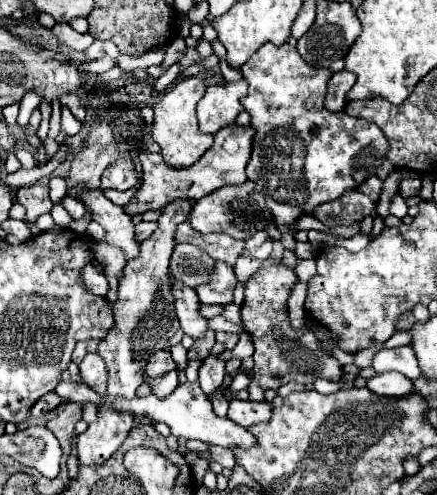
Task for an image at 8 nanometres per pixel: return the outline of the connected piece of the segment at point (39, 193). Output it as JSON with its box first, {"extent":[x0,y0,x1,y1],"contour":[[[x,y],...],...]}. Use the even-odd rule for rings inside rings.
{"extent":[16,182,52,220],"contour":[[[44,182],[18,188],[16,200],[26,208],[26,220],[36,220],[40,214],[50,212],[52,200],[48,194],[50,194],[50,188]]]}

